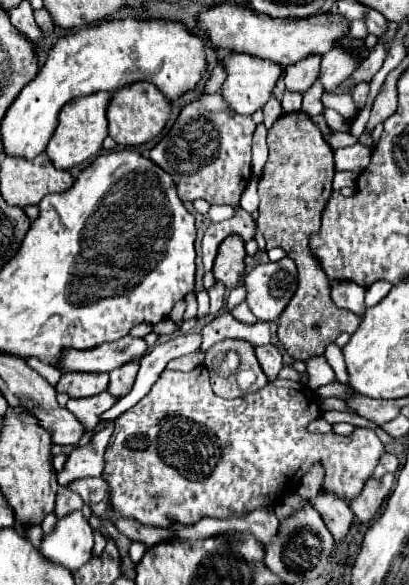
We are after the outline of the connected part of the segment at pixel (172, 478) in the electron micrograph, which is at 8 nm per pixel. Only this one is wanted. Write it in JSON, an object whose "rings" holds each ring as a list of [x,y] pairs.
{"rings":[[[203,367],[187,373],[165,369],[151,391],[115,421],[103,471],[103,479],[109,483],[111,507],[123,517],[133,517],[153,527],[167,527],[171,521],[191,525],[203,517],[243,517],[253,509],[277,505],[289,491],[299,487],[301,477],[309,473],[315,463],[321,463],[325,471],[321,491],[351,501],[371,477],[385,445],[375,431],[365,427],[355,427],[349,437],[311,433],[307,425],[319,417],[319,397],[309,387],[291,383],[289,379],[277,379],[259,393],[227,401],[213,393],[209,371]]]}

